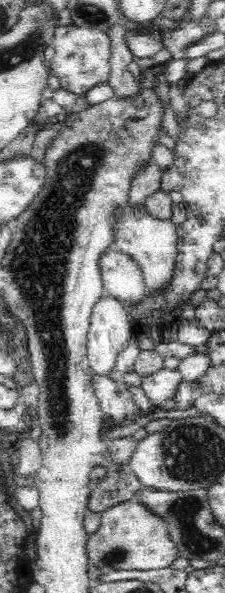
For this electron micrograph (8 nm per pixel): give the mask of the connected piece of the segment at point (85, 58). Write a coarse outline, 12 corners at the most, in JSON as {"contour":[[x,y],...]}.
{"contour":[[59,26],[47,62],[79,95],[108,80],[106,32]]}

